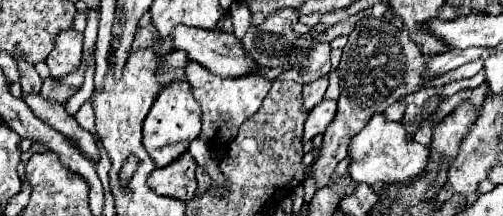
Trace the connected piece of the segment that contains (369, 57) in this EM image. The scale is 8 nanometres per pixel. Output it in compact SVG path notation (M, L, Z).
M365 16L355 24L355 30L349 34L349 42L343 48L341 64L337 68L337 72L341 74L341 96L337 100L337 114L323 134L323 146L317 162L311 166L311 176L317 180L317 188L323 188L331 182L337 162L341 162L347 156L349 140L365 126L365 122L373 114L383 112L401 96L417 92L421 88L443 86L453 80L471 78L483 68L483 60L473 60L437 78L429 78L425 74L425 68L427 68L425 56L419 52L415 42L411 42L405 30L397 30L397 26L393 26L393 20Z

